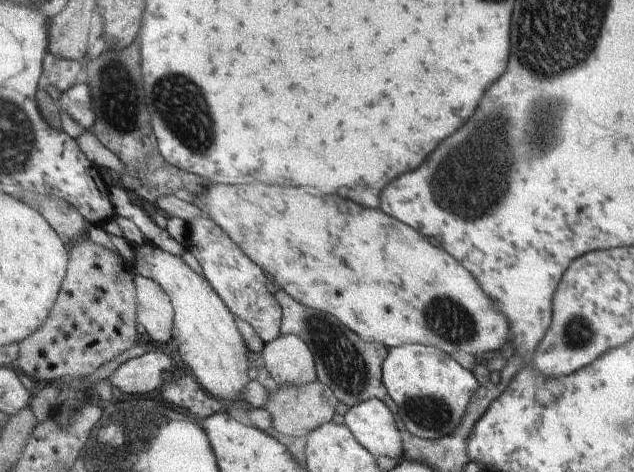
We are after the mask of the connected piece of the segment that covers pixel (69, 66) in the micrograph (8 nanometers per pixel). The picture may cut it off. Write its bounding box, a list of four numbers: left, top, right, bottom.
[43,50,83,93]

